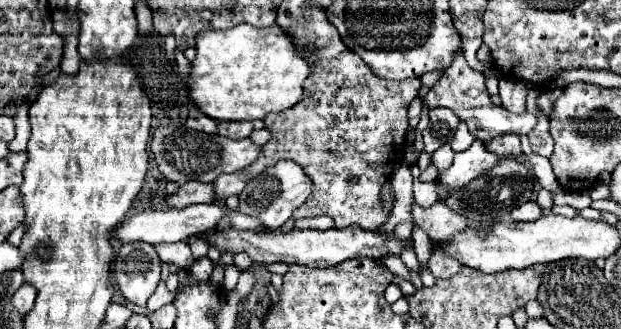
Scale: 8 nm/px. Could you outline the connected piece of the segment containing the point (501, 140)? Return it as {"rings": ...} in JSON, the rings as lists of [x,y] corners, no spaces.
{"rings":[[[503,134],[497,138],[491,138],[485,142],[487,150],[493,152],[499,158],[511,158],[511,156],[521,156],[521,140],[517,134]]]}

